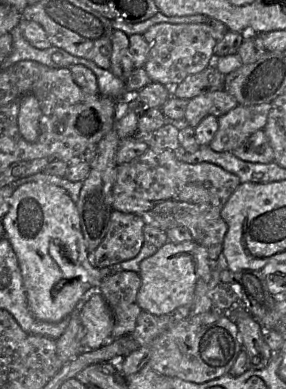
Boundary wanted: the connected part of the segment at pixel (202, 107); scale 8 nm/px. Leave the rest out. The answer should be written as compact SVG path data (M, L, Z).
M225 90L196 96L188 101L184 123L195 128L206 116L220 117L237 105L237 100Z

